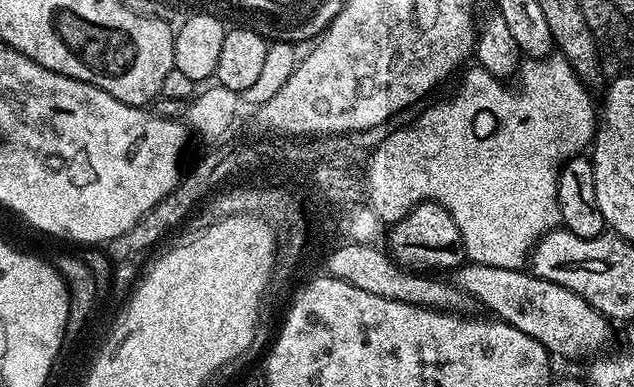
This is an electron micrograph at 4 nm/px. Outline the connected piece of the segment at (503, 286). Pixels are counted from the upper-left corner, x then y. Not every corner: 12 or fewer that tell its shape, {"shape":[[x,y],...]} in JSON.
{"shape":[[490,262],[454,269],[492,317],[552,357],[606,349],[612,325],[573,290]]}

